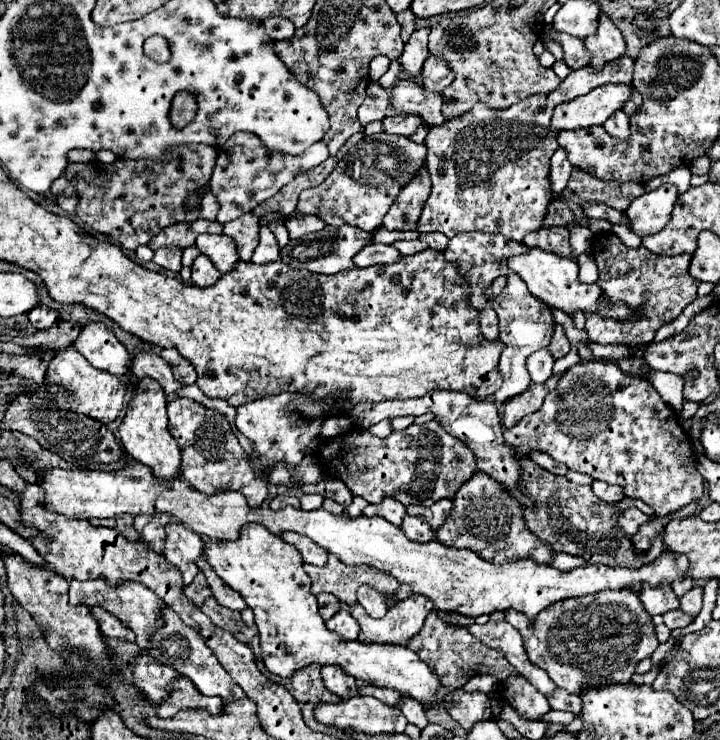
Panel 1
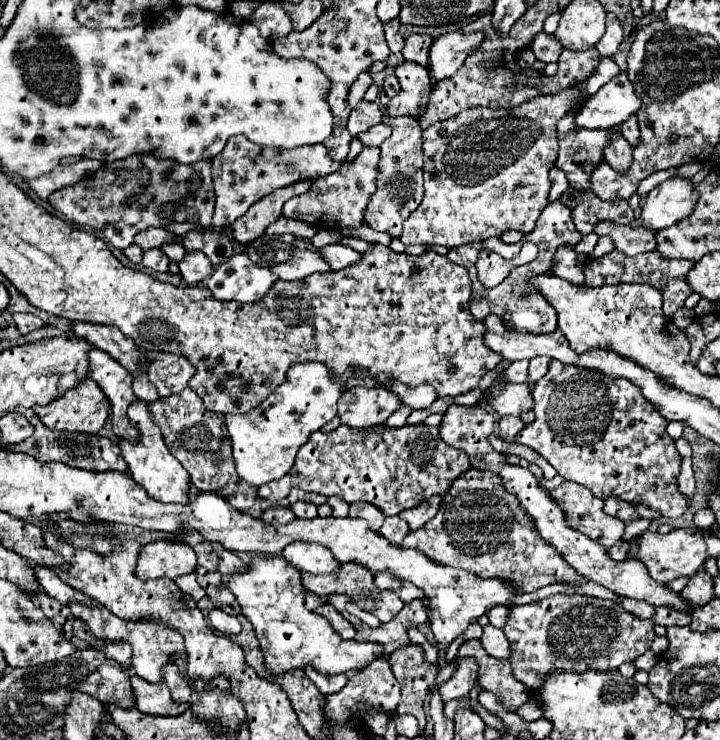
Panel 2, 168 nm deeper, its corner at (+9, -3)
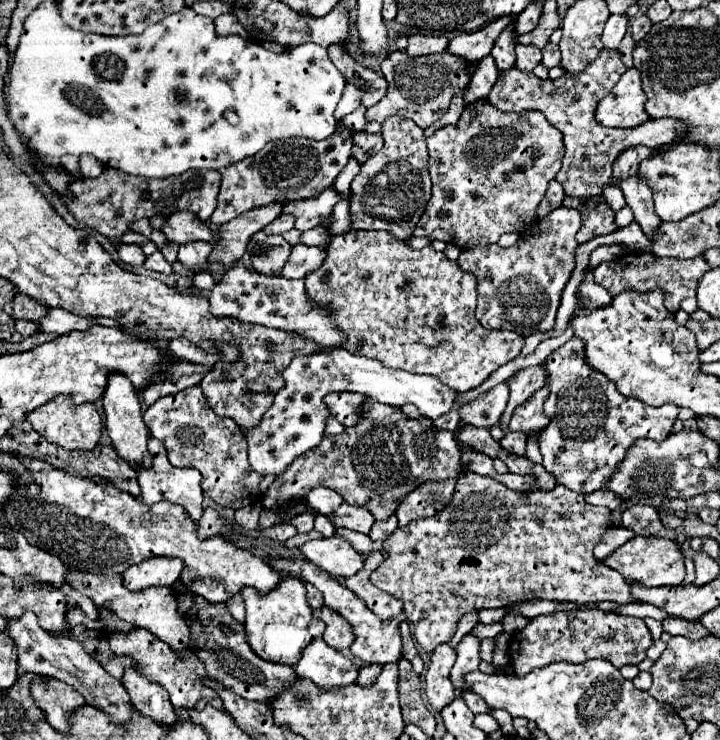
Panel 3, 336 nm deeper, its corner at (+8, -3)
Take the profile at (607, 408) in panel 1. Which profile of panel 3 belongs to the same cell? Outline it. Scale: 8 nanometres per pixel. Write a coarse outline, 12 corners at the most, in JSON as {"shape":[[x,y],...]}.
{"shape":[[577,337],[545,365],[537,443],[557,483],[607,489],[679,407],[619,395]]}

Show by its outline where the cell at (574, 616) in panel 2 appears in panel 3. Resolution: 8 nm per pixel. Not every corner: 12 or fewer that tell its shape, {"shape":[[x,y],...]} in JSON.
{"shape":[[599,609],[529,619],[511,635],[517,677],[555,661],[639,665],[653,637]]}

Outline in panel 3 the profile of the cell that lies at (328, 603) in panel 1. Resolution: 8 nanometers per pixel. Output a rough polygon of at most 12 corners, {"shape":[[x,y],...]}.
{"shape":[[311,583],[307,587],[307,601],[311,609],[323,607],[323,597]]}

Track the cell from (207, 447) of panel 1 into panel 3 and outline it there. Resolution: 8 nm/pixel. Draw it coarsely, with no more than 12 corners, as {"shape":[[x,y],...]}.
{"shape":[[199,385],[143,413],[171,465],[193,467],[217,505],[261,495],[233,419]]}

